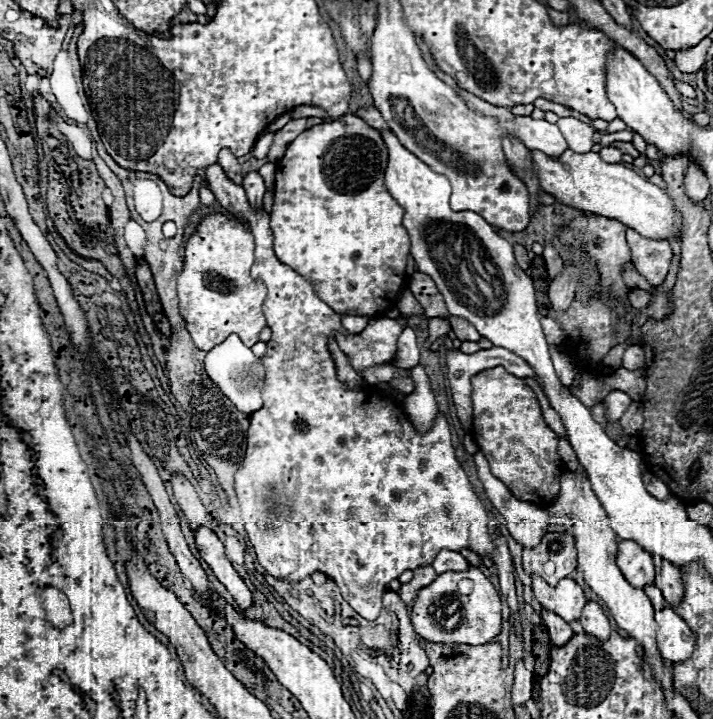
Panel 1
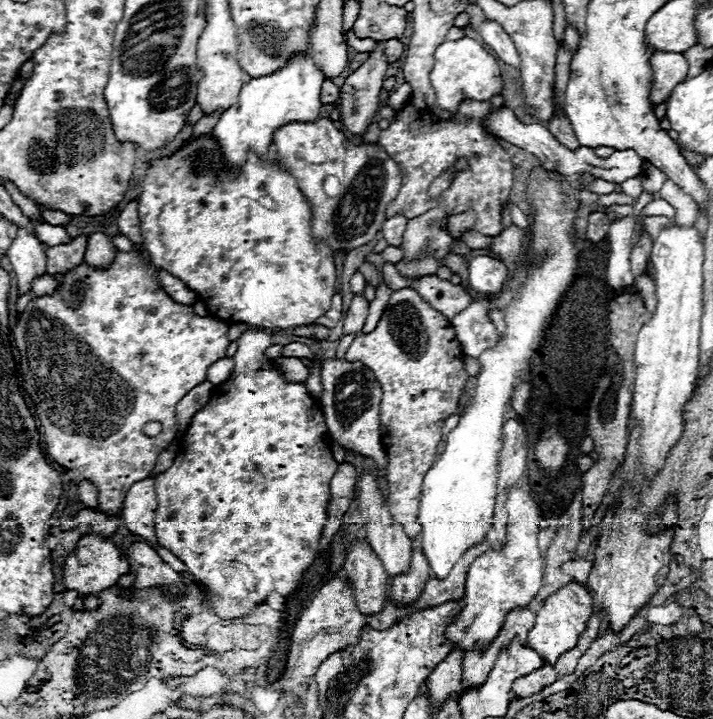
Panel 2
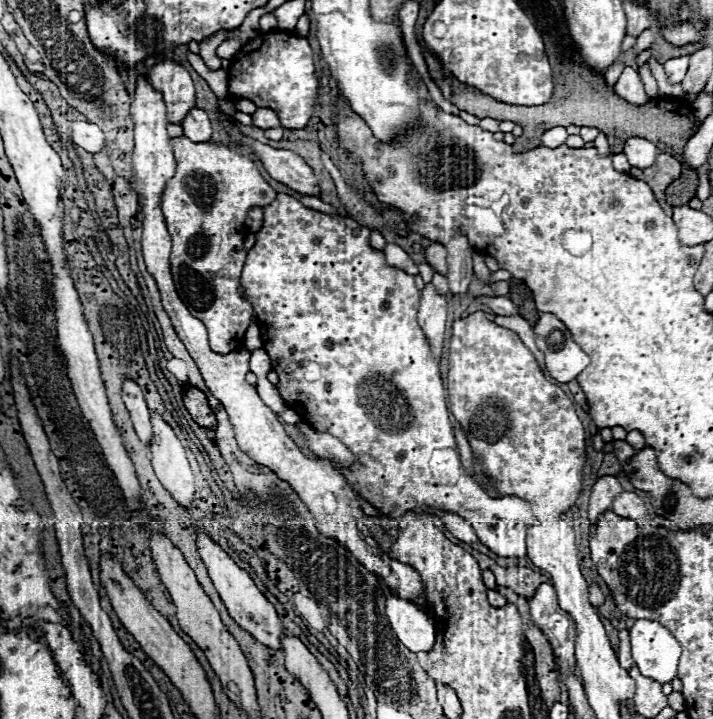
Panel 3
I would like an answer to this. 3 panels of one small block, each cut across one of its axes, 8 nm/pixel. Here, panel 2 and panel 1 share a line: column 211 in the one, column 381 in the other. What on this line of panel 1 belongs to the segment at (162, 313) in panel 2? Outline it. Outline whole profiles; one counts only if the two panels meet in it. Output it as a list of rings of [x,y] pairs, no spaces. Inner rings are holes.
[[[398,316],[398,318],[372,318],[368,322],[368,326],[360,332],[360,334],[334,334],[338,346],[346,352],[346,356],[350,358],[352,368],[362,374],[364,370],[372,368],[372,366],[380,366],[380,364],[388,364],[394,360],[396,350],[398,350],[398,336],[402,334],[402,330],[406,328],[406,318]]]

